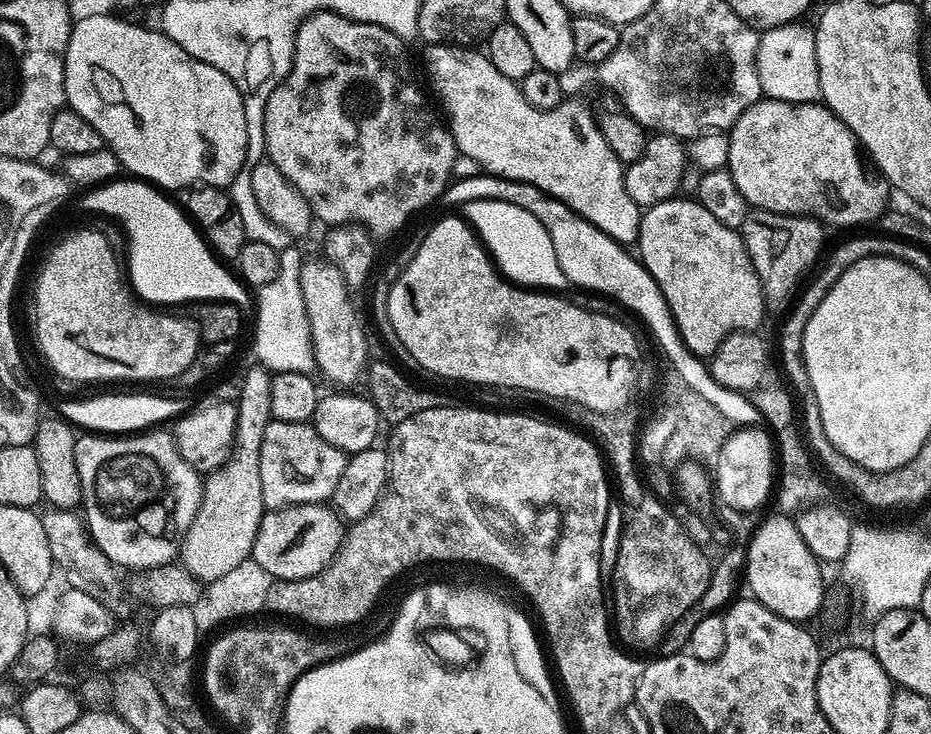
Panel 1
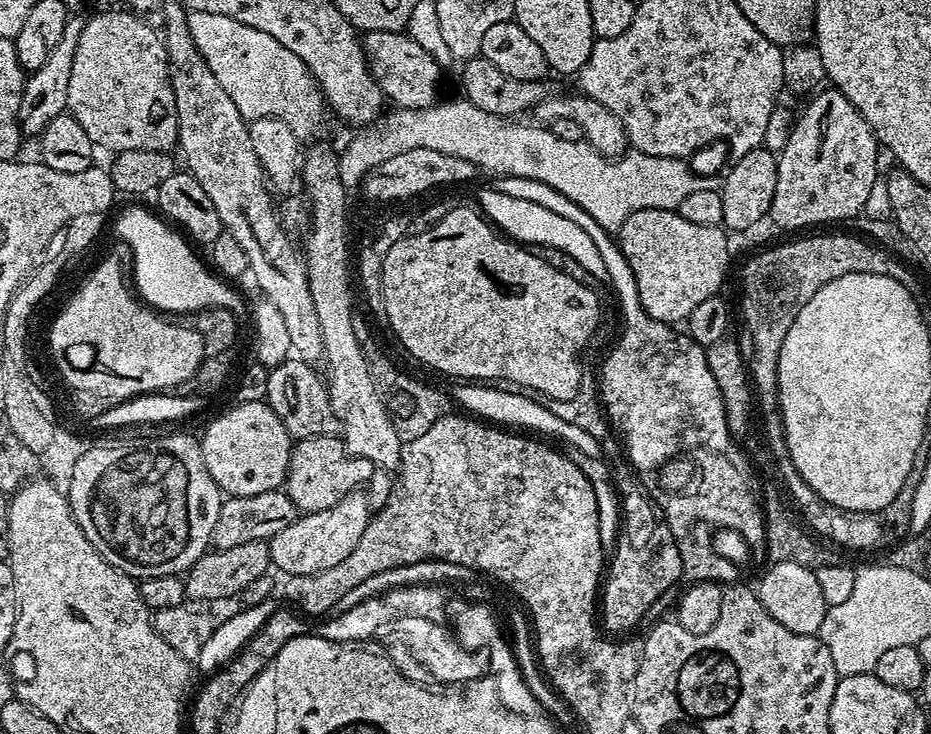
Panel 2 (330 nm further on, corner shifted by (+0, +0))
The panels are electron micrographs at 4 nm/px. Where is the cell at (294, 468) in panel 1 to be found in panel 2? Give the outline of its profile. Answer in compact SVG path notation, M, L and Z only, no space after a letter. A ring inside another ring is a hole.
M339 435L315 436L293 443L283 487L301 513L330 510L330 506L346 498L346 494L363 489L371 478L372 469L372 464L366 462L366 458L355 456Z

